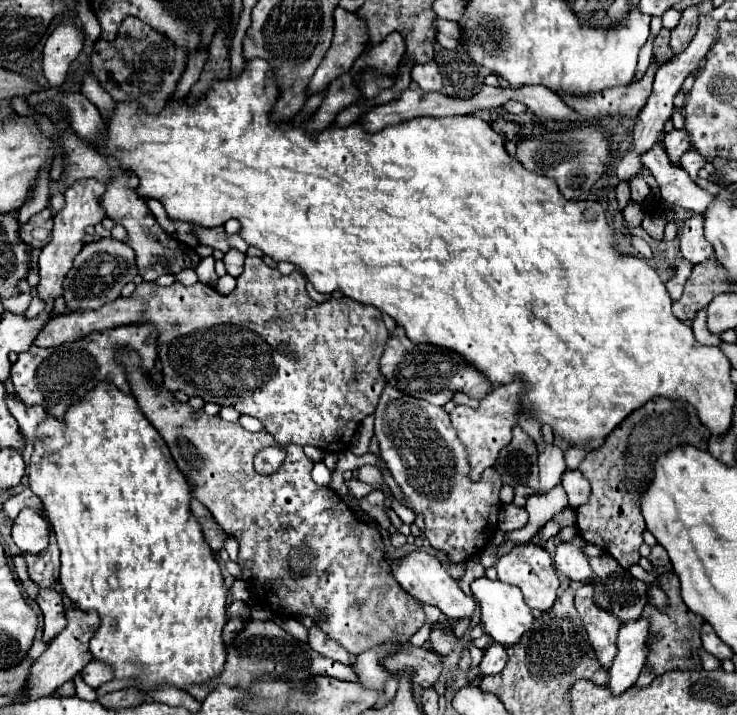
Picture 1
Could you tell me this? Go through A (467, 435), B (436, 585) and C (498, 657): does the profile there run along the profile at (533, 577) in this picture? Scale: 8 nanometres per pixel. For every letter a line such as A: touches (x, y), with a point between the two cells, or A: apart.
A: apart
B: apart
C: apart

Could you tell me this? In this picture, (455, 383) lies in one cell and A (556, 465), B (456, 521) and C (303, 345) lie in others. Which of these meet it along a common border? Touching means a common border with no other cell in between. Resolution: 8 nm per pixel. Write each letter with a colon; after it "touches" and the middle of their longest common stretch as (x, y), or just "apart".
A: apart
B: touches (412, 395)
C: touches (380, 358)

